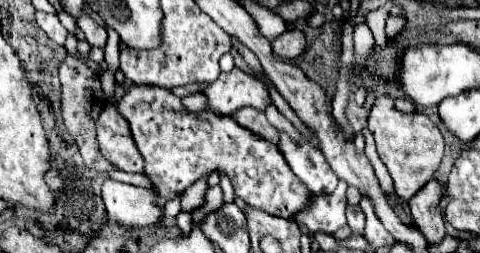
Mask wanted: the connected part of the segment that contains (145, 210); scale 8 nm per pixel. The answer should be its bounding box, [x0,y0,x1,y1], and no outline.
[102,179,162,227]

